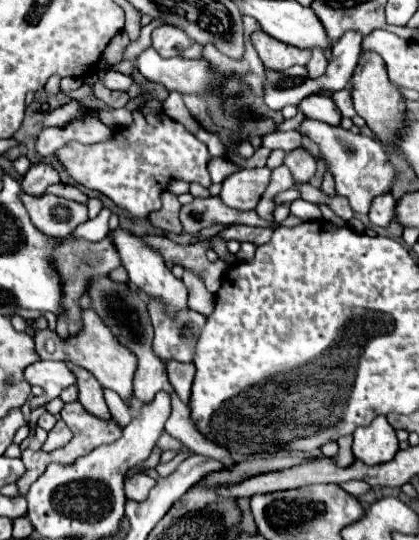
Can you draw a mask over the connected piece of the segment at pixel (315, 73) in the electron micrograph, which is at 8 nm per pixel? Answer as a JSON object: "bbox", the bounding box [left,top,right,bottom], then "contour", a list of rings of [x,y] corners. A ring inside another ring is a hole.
{"bbox":[308,48,328,78],"contour":[[[314,48],[312,50],[312,58],[308,62],[308,70],[310,70],[310,78],[322,78],[322,74],[326,74],[326,66],[328,66],[328,60],[324,58],[322,50]]]}

